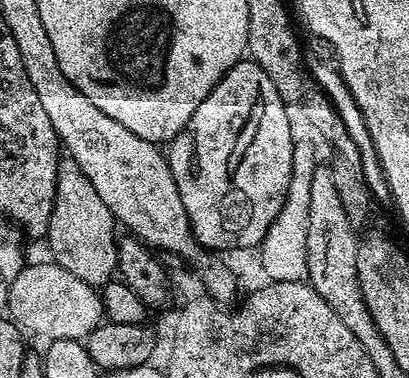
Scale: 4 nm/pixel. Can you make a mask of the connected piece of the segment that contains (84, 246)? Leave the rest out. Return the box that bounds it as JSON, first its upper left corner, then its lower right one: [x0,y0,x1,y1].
[46,157,118,288]

